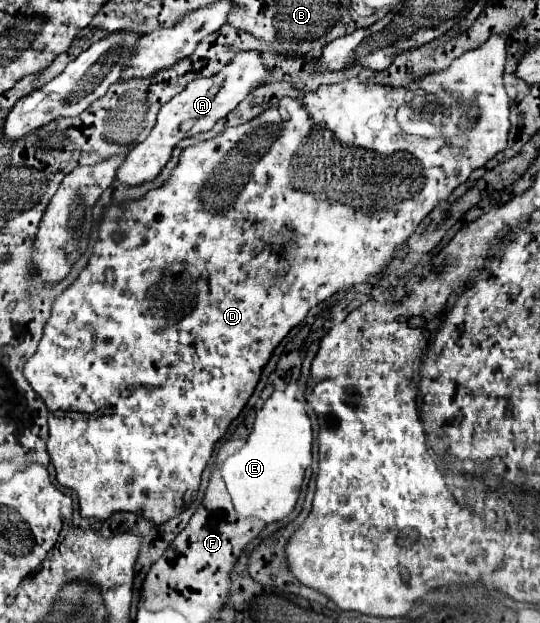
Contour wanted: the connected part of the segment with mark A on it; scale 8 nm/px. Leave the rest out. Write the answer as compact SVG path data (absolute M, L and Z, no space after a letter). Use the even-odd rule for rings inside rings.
M243 51L237 53L235 61L227 65L223 71L219 71L215 77L195 79L195 83L189 83L183 93L175 95L175 99L171 99L161 107L157 115L157 123L149 133L149 137L143 143L135 145L125 157L125 161L121 163L121 167L117 169L117 181L127 187L137 187L145 181L157 179L157 175L167 165L173 149L181 139L209 131L219 119L227 117L227 113L233 111L233 107L239 105L245 99L245 95L251 93L251 89L257 87L257 83L265 77L269 77L269 71L263 67L261 55L257 51ZM185 123L189 123L191 129L187 131L181 129Z

